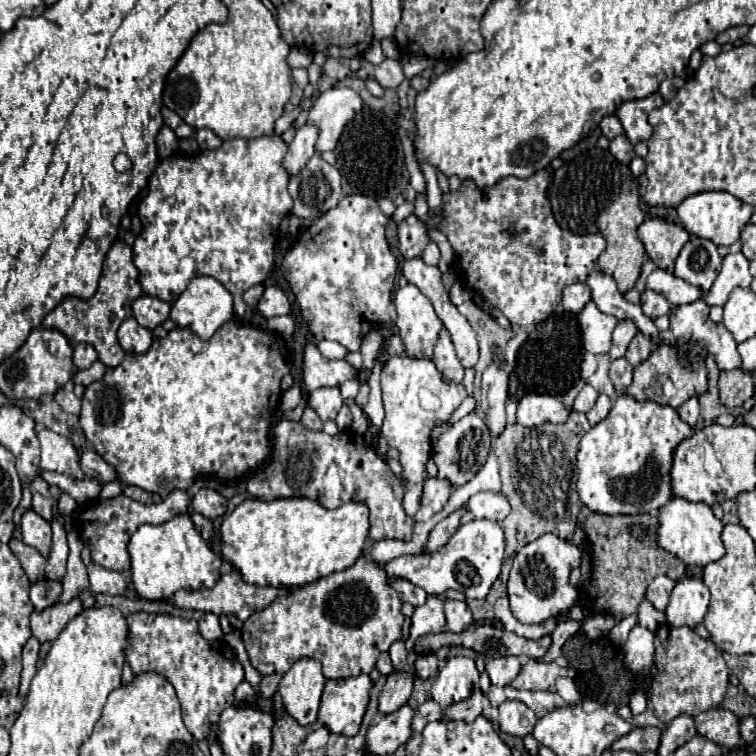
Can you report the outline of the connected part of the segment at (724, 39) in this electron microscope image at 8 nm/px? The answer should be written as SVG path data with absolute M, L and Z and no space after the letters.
M740 25L740 27L730 27L730 29L726 29L722 35L718 35L716 37L716 41L720 43L720 45L724 45L724 43L734 43L734 41L738 41L738 39L742 39L746 33L748 33L748 25Z

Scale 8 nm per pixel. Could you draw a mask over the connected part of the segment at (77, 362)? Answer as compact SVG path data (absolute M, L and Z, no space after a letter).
M78 343L74 347L74 367L76 369L88 369L96 359L98 359L98 353L90 343Z

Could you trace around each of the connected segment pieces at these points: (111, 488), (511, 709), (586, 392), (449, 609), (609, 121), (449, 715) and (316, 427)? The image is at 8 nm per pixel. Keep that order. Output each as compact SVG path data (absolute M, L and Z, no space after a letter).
M120 481L106 483L106 485L102 485L102 491L100 491L100 495L98 495L98 501L114 499L114 497L118 497L120 493L122 493L122 485L120 485Z
M504 701L498 707L498 711L500 711L498 713L500 731L516 735L516 737L524 737L524 735L532 733L534 723L536 723L536 715L522 701Z
M586 383L586 385L582 387L582 391L578 393L578 397L574 399L572 409L574 409L574 411L580 411L580 413L588 413L588 411L594 407L596 397L598 397L598 391L596 391L592 385Z
M446 599L444 613L446 613L446 621L448 621L448 631L452 631L452 633L462 633L474 623L474 617L472 617L468 605L462 601Z
M606 115L600 121L600 129L602 129L604 137L608 137L608 139L614 139L614 137L618 137L618 135L624 133L624 129L622 129L622 125L620 125L620 121L618 121L616 115Z
M478 689L470 695L470 699L464 699L462 703L454 703L454 707L446 709L446 721L464 721L472 723L478 715L482 715L484 709L490 707L488 695Z
M306 405L306 409L304 409L304 415L302 415L300 423L302 423L306 429L310 429L310 431L322 431L322 421L318 419L316 411L314 411L312 407L308 407L308 405Z

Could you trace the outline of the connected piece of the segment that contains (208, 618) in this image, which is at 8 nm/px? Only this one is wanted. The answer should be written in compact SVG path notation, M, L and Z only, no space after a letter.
M206 613L198 619L198 625L200 625L200 635L206 639L206 641L216 641L216 639L222 639L222 629L220 629L220 623L218 623L218 615L214 613Z

